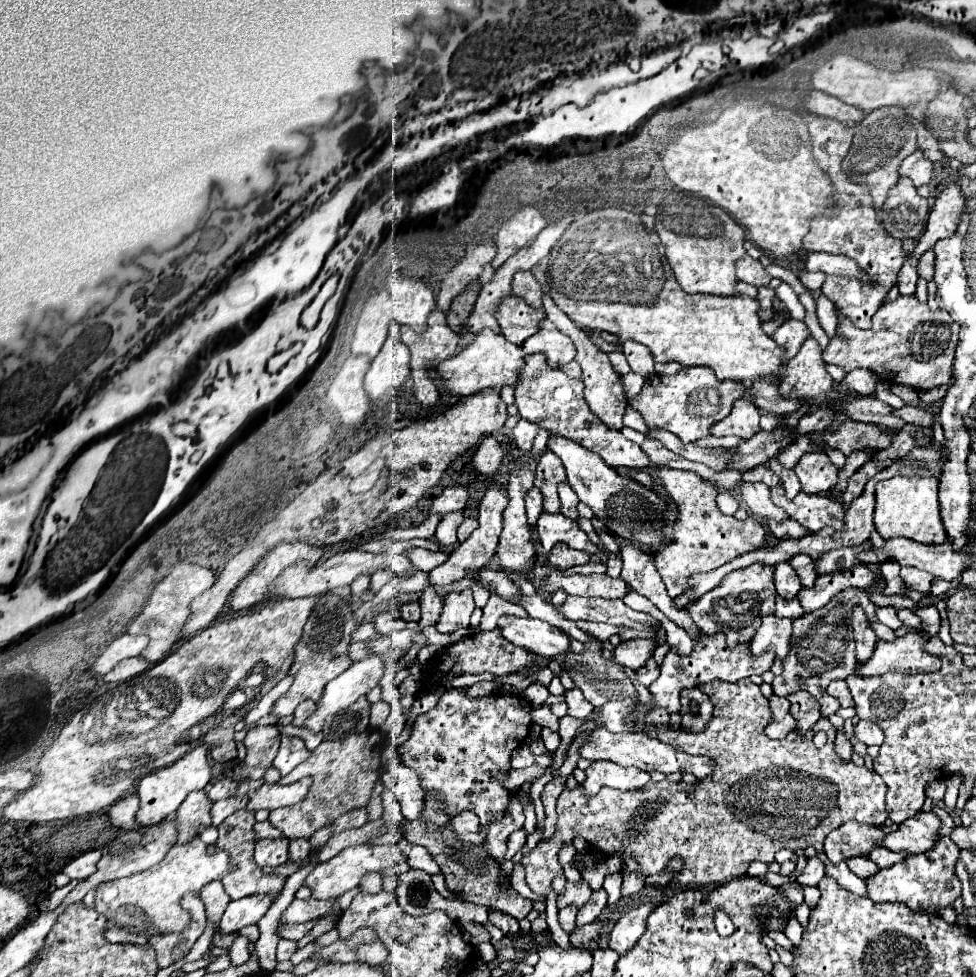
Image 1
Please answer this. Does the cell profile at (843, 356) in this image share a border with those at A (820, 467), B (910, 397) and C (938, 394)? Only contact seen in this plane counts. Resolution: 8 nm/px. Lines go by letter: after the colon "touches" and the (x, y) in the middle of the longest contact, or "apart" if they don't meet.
A: apart
B: touches (905, 385)
C: touches (935, 387)

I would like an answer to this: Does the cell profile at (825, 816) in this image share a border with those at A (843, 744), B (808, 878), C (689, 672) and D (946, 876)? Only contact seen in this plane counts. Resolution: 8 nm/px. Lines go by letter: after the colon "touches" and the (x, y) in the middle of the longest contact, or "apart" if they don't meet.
A: touches (835, 749)
B: touches (822, 863)
C: touches (725, 680)
D: touches (865, 886)

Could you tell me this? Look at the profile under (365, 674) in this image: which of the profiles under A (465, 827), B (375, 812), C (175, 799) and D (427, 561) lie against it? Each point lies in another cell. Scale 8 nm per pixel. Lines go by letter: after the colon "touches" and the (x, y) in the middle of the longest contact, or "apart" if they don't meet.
A: apart
B: apart
C: apart
D: apart

